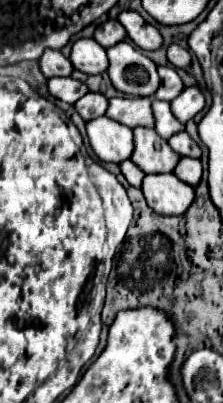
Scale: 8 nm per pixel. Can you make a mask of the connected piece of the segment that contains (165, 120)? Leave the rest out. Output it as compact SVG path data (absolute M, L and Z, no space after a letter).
M152 99L152 113L154 113L154 119L156 119L154 129L156 129L156 133L162 139L168 139L170 135L174 135L174 133L178 133L178 131L184 129L184 125L172 115L168 101Z

